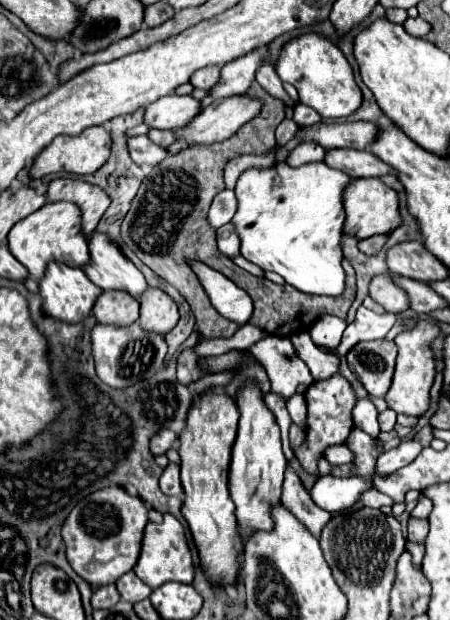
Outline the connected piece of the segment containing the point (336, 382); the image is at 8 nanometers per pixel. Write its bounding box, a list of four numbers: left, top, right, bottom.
[295,374,357,472]

